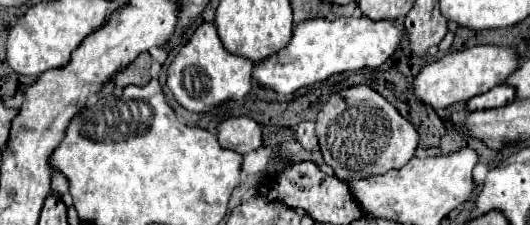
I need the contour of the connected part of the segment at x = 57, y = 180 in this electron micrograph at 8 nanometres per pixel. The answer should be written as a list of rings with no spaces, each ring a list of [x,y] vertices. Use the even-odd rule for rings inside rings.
[[[55,171],[52,174],[56,174],[51,178],[50,193],[56,193],[59,196],[69,192],[69,182],[67,178],[59,171]]]

